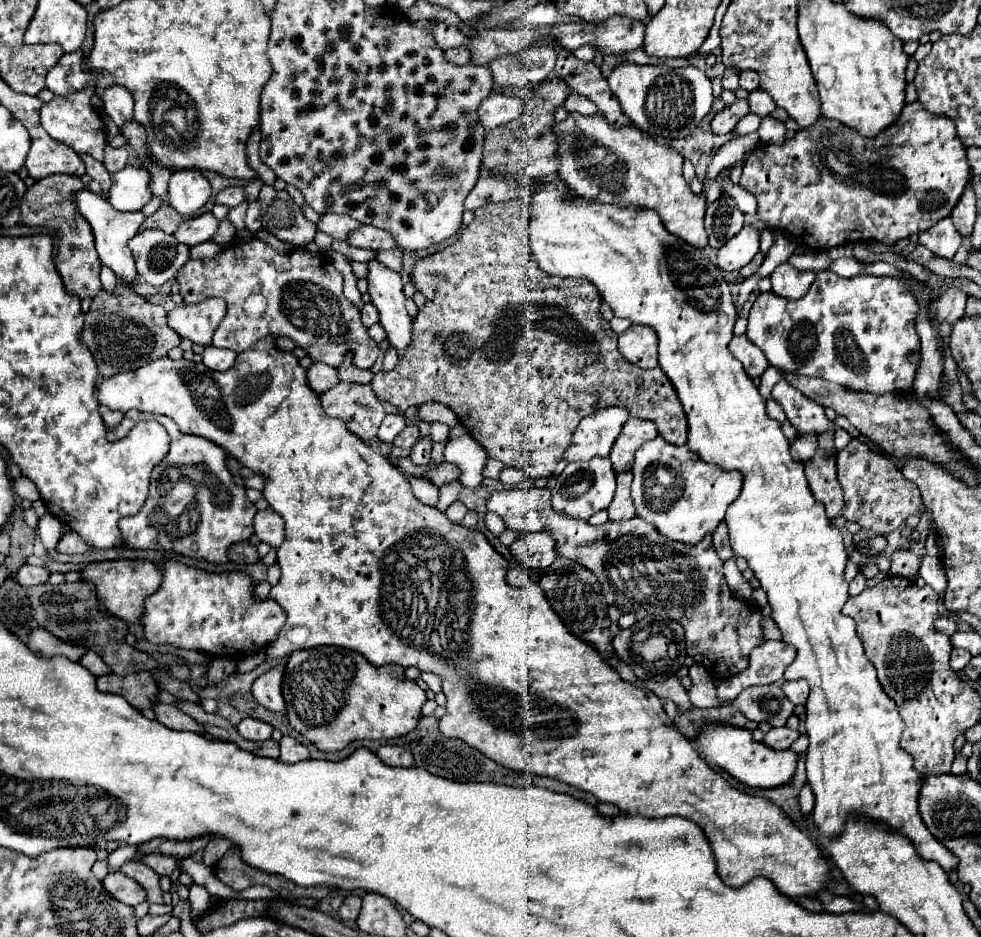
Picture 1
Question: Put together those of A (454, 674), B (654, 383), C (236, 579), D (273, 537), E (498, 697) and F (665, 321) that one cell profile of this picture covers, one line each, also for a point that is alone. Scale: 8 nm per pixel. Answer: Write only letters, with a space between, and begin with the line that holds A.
A E
B
C
D
F

